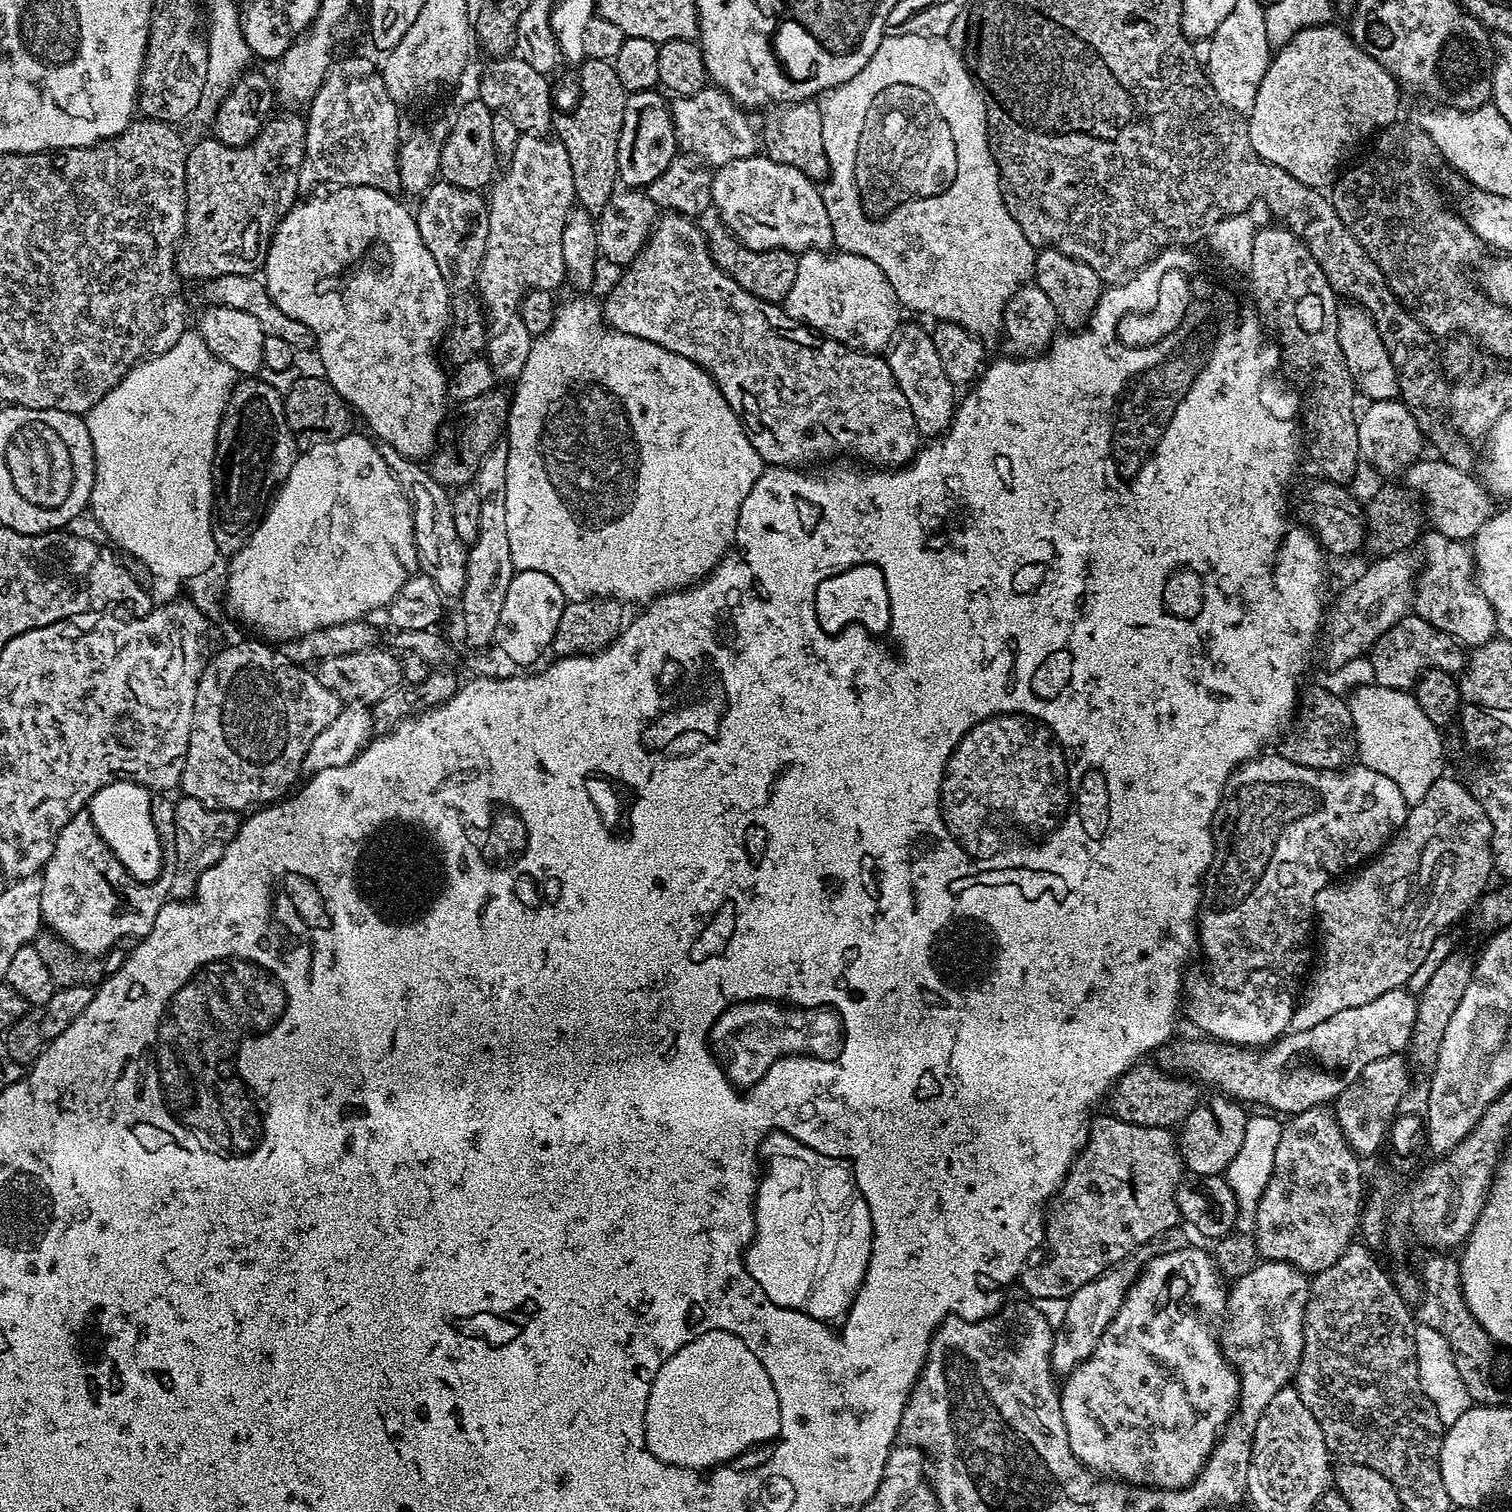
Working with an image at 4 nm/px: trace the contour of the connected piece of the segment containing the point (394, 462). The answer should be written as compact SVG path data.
M381 443L379 449L386 466L390 466L400 487L406 490L408 503L412 506L412 525L417 549L428 548L427 575L432 578L442 597L459 597L463 588L467 586L466 570L469 549L462 542L462 538L458 538L458 530L454 530L454 510L449 489L438 483L425 465L423 468L423 463L403 456L401 452L394 450L394 446Z

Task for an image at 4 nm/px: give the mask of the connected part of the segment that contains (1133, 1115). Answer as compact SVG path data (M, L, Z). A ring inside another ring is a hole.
M1148 1062L1135 1064L1131 1070L1118 1077L1110 1093L1111 1115L1118 1117L1122 1122L1147 1128L1175 1129L1193 1115L1192 1107L1195 1106L1201 1089L1191 1079L1179 1074L1169 1074L1163 1068L1149 1064Z

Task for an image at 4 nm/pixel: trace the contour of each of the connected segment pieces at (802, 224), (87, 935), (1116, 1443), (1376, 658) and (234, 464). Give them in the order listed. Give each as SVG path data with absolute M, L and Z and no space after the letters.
M767 154L738 158L717 167L712 177L711 203L728 231L756 251L781 248L799 254L833 247L830 214L826 214L817 181L794 166L774 162Z
M81 810L62 826L58 838L54 842L54 854L42 869L44 885L42 886L41 918L47 931L58 934L66 942L82 954L103 957L119 940L127 936L142 938L154 926L154 918L158 910L169 899L168 891L172 888L176 876L169 870L161 872L152 883L136 881L124 868L122 862L111 852L91 820L88 810Z
M1169 1250L1162 1256L1156 1256L1150 1263L1145 1264L1140 1275L1136 1278L1136 1283L1128 1292L1128 1297L1125 1298L1123 1306L1118 1310L1118 1314L1110 1322L1110 1326L1106 1326L1106 1330L1102 1334L1102 1338L1098 1342L1098 1346L1094 1346L1094 1350L1090 1354L1090 1358L1086 1358L1073 1372L1067 1377L1068 1380L1063 1381L1060 1388L1060 1409L1062 1410L1062 1422L1066 1422L1066 1434L1070 1438L1070 1450L1077 1458L1080 1459L1080 1463L1093 1474L1099 1474L1104 1478L1115 1478L1117 1481L1123 1482L1125 1485L1133 1486L1132 1484L1140 1484L1136 1486L1143 1486L1148 1490L1175 1490L1178 1488L1187 1488L1188 1485L1193 1484L1196 1480L1196 1476L1204 1468L1204 1463L1208 1461L1208 1456L1216 1448L1216 1441L1220 1439L1221 1432L1228 1426L1228 1419L1232 1417L1232 1413L1236 1411L1236 1402L1240 1398L1240 1377L1237 1376L1235 1368L1228 1363L1224 1358L1224 1349L1220 1347L1220 1341L1218 1339L1218 1332L1215 1332L1212 1327L1220 1320L1220 1315L1225 1315L1228 1312L1228 1294L1229 1289L1224 1288L1225 1277L1222 1275L1215 1259L1211 1255L1208 1256L1183 1256L1180 1252L1175 1250Z
M1413 614L1403 616L1397 624L1382 633L1370 649L1371 656L1375 683L1401 690L1411 689L1421 674L1430 668L1460 674L1466 667L1465 645L1449 633L1436 629L1430 621Z
M252 378L252 386L258 388L256 394L250 394L246 398L238 398L238 404L227 404L224 407L224 416L220 420L220 429L216 435L216 459L214 461L214 503L212 506L212 533L214 534L214 542L216 543L216 551L221 557L231 558L236 552L241 552L244 548L244 542L252 535L264 519L264 513L270 507L270 501L273 499L274 493L283 484L284 479L290 474L290 470L294 466L298 455L298 447L296 448L297 433L290 430L290 426L286 422L286 414L284 413L284 398L281 389L276 389L274 385L268 384L264 378Z

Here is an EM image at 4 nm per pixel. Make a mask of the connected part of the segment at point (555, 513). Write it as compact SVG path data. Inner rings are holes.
M580 308L580 324L576 324L576 328L580 328L580 336L576 336L576 344L572 344L572 340L568 340L568 344L560 344L570 348L570 360L554 362L554 368L550 368L550 392L522 392L519 399L511 401L506 425L506 529L510 540L510 558L516 570L544 571L554 578L565 597L572 600L608 597L621 602L647 602L665 592L675 592L677 588L686 588L704 579L724 559L725 552L736 539L740 504L748 497L766 465L758 450L754 450L738 413L728 404L710 373L690 358L667 352L648 339L605 330L601 320L599 316L588 316L588 312ZM580 380L600 380L600 384L604 384L604 392L608 392L608 400L604 400L604 404L608 404L608 412L556 412L556 404L564 404L564 392L568 392L568 388L576 388ZM552 412L556 412L556 424L548 420Z

